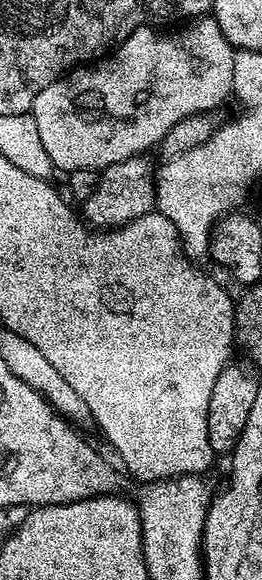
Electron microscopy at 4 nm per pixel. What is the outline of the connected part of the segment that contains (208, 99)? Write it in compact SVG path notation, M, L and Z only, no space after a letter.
M203 16L182 28L186 27L187 29L182 29L179 33L166 33L170 31L159 31L154 27L132 31L132 35L128 35L128 39L124 39L124 43L109 55L93 63L86 63L81 67L71 69L69 73L53 81L48 87L44 87L40 95L36 95L32 110L32 116L36 119L36 133L40 135L40 143L44 143L44 151L48 151L55 170L93 169L101 171L110 165L119 165L124 159L132 159L145 154L150 151L146 149L152 148L153 145L154 148L161 146L164 135L168 135L168 131L172 131L172 127L176 127L180 119L188 119L197 113L210 113L217 105L225 103L226 96L229 98L234 92L234 55L236 52L234 46L228 43L228 39L224 39L224 31L220 31L213 16Z

